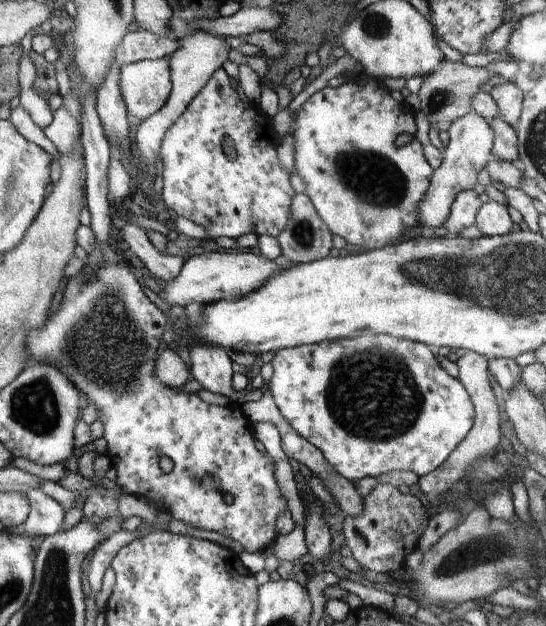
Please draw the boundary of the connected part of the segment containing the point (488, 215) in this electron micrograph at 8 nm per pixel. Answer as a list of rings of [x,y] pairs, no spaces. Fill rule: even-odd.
[[[489,201],[478,209],[474,226],[482,232],[482,236],[504,236],[512,230],[512,223],[507,206]]]

